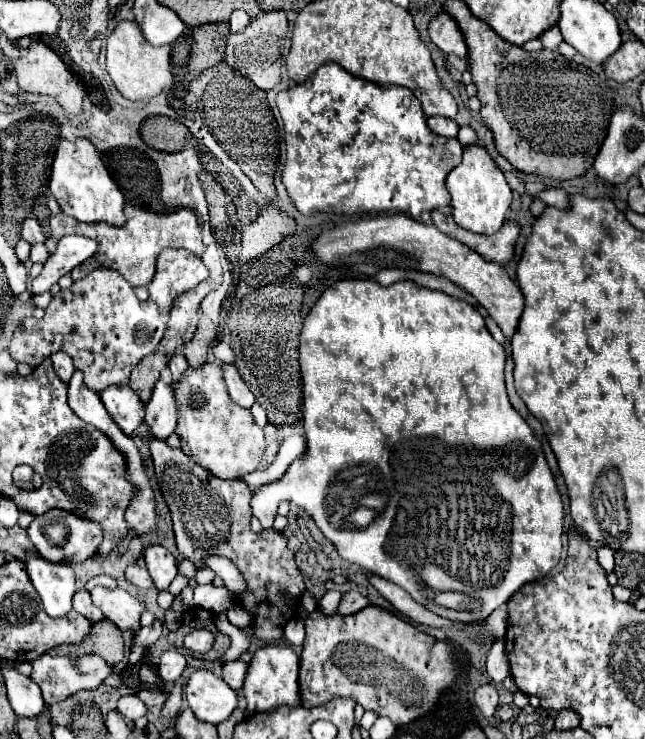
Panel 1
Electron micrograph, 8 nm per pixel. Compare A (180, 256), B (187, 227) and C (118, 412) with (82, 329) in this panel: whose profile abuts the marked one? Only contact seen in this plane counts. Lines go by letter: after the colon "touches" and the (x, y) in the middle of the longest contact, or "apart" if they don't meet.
A: touches (157, 307)
B: touches (118, 273)
C: touches (112, 386)

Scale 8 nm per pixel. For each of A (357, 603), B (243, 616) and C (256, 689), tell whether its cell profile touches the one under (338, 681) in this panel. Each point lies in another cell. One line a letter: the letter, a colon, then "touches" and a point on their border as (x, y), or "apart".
A: touches (353, 613)
B: apart
C: touches (297, 680)

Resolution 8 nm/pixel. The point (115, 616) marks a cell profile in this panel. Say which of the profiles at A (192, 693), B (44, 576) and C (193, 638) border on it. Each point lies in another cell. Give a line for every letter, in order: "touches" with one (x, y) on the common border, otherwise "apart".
A: apart
B: apart
C: apart

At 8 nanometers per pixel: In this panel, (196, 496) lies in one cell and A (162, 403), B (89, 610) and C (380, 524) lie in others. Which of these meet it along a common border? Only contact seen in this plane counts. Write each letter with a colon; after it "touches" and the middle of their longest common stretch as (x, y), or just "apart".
A: touches (157, 439)
B: apart
C: touches (249, 503)

